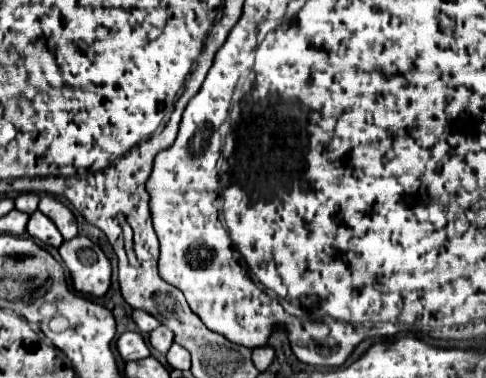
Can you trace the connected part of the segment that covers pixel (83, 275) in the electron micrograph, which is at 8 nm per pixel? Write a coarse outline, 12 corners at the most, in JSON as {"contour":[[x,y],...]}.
{"contour":[[87,236],[63,242],[59,254],[73,288],[103,296],[111,264]]}

